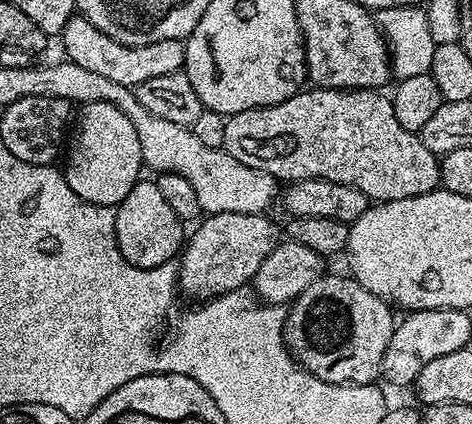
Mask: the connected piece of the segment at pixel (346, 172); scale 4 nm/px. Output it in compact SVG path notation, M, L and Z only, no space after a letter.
M317 87L303 88L296 95L284 99L284 103L276 103L268 107L259 109L249 109L232 113L226 117L226 126L224 127L224 143L222 148L232 159L240 159L244 167L252 167L261 173L272 175L274 180L279 183L293 183L295 181L311 181L319 177L332 183L344 183L348 187L356 187L356 191L364 191L364 195L369 197L371 202L395 201L396 199L412 199L416 195L424 195L432 190L439 188L440 185L440 161L435 153L428 151L424 147L421 136L412 131L404 131L400 123L396 120L394 114L394 103L389 96L385 97L385 92L377 89L319 89Z

